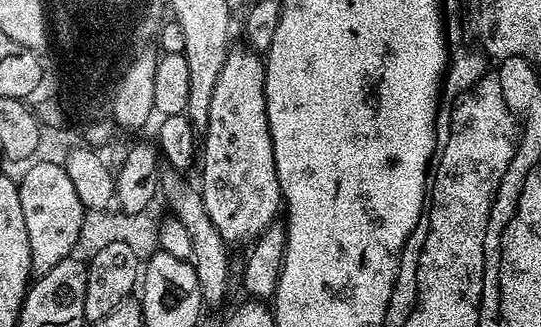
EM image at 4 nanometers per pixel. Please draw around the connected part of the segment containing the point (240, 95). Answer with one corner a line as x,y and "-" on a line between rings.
249,47
231,48
224,59
224,67
220,67
220,77
216,79
216,87
212,90
212,107
208,107
208,123
204,130
206,142
200,145
200,165
202,161
202,181
200,180
200,192
204,199
204,207
208,211
208,219
212,219
212,223
216,223
216,231
220,231
220,235
225,239
227,246
234,245
245,246
247,243
253,243
258,236
261,235
275,222
277,213
280,213
280,206
283,204
282,192
280,191
280,183
276,175
276,159
272,155
272,135
268,127
268,111
266,110
266,62
259,54
255,53

